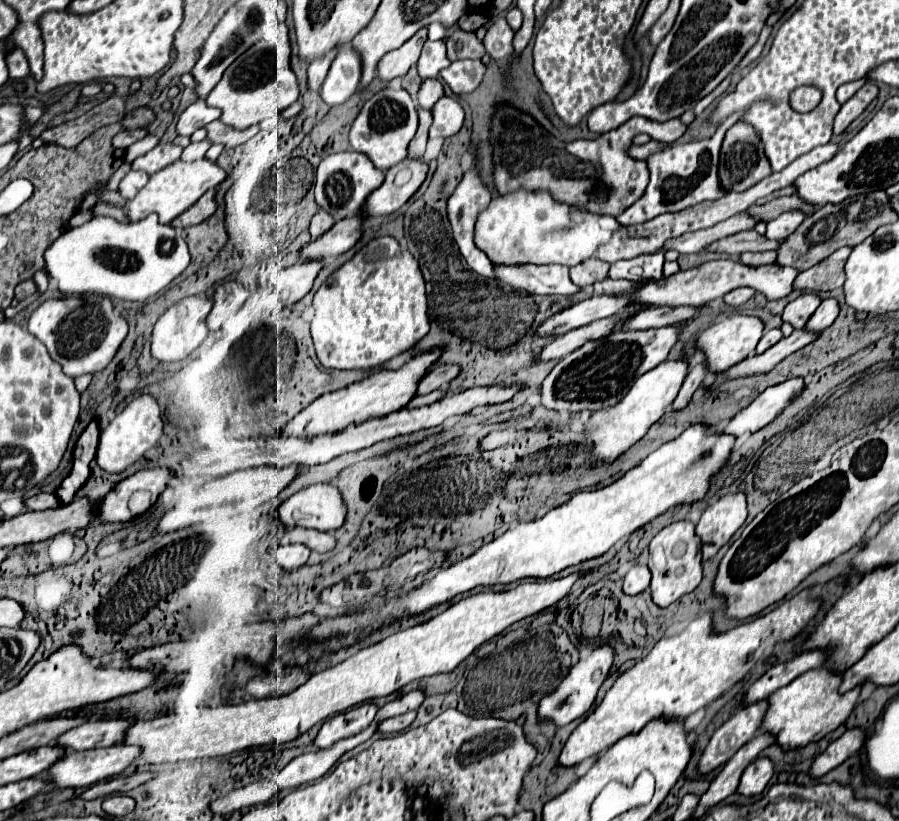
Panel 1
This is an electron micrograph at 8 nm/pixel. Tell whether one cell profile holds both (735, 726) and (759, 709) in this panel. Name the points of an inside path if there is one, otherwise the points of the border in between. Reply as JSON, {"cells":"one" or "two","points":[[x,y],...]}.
{"cells":"one","points":[[752,725]]}

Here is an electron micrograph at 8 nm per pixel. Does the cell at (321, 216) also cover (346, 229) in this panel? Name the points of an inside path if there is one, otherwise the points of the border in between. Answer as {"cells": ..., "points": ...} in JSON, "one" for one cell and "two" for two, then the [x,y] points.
{"cells":"two","points":[[312,240],[319,239],[321,236],[323,236],[325,232],[330,231],[330,229],[335,225],[336,221]]}

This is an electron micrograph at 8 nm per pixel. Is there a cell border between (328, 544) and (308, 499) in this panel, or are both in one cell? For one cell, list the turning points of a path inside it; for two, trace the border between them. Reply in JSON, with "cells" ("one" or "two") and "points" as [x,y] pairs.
{"cells":"two","points":[[286,529],[301,527],[306,529],[318,530],[319,532],[334,533]]}

